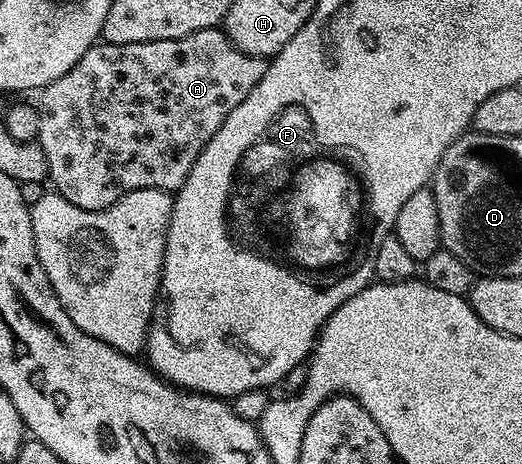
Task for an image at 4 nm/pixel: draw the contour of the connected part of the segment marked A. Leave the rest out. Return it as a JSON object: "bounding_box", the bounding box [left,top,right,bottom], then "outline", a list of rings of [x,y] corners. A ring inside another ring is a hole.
{"bounding_box":[36,27,265,211],"outline":[[[220,27],[166,41],[96,42],[82,53],[70,73],[62,73],[58,81],[46,84],[39,92],[36,139],[46,153],[48,179],[56,186],[55,194],[78,205],[78,209],[101,211],[138,189],[179,191],[222,121],[262,81],[265,66],[261,56],[242,53]]]}

